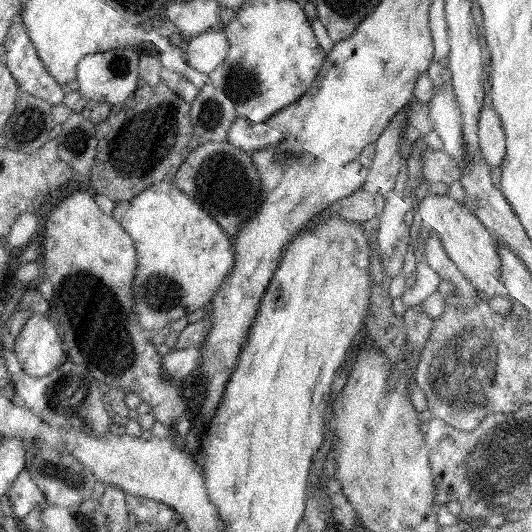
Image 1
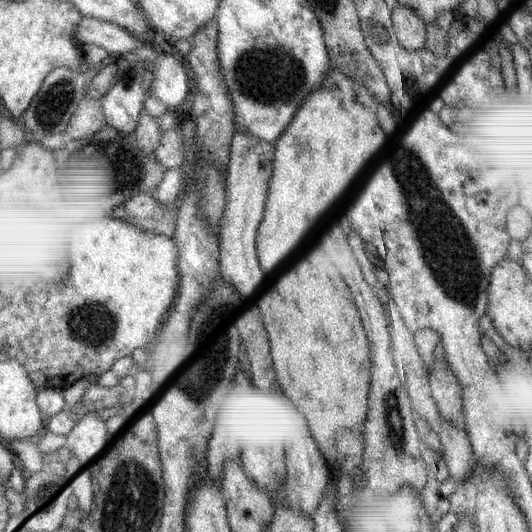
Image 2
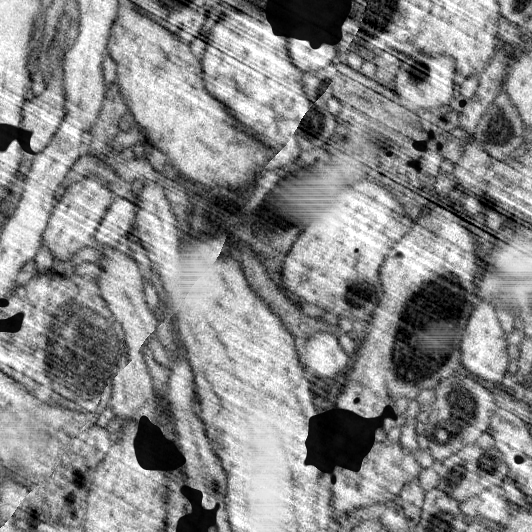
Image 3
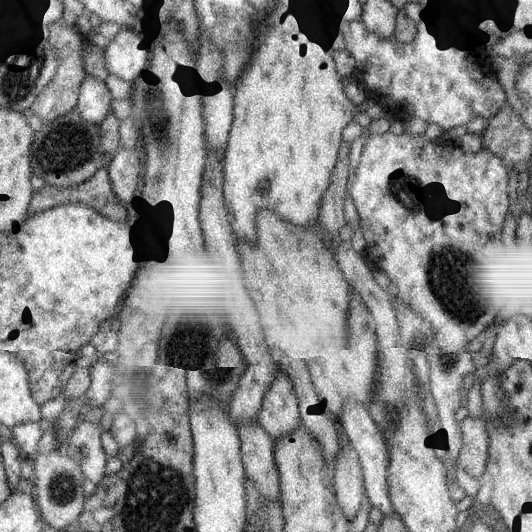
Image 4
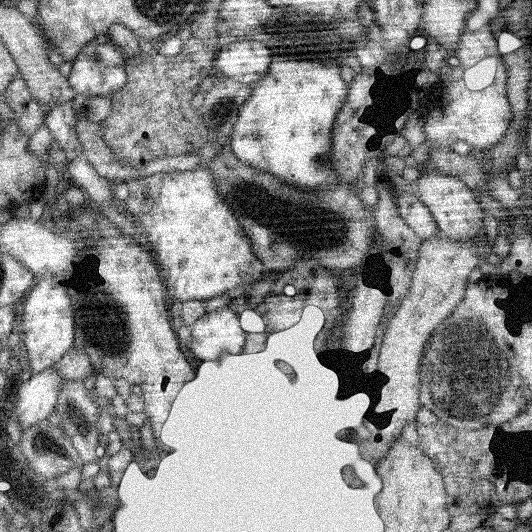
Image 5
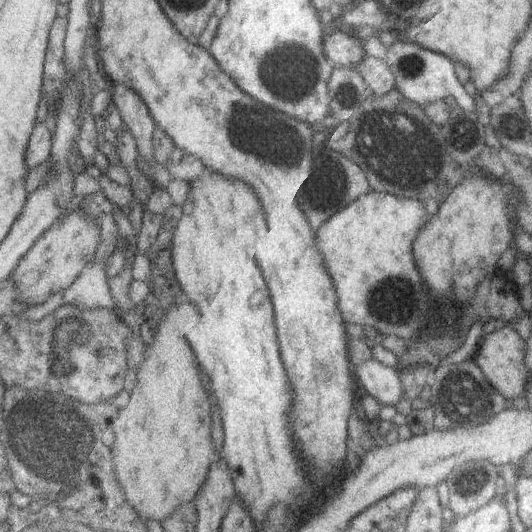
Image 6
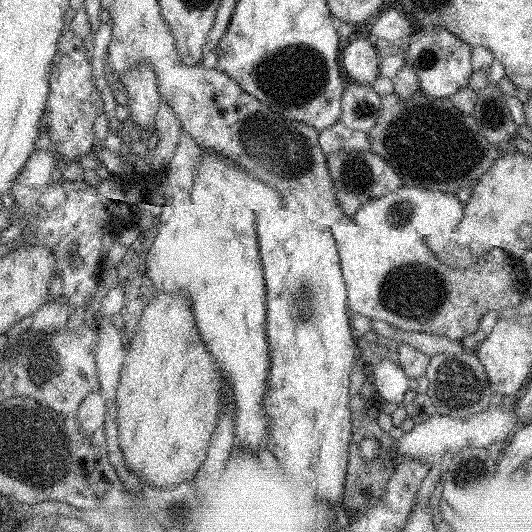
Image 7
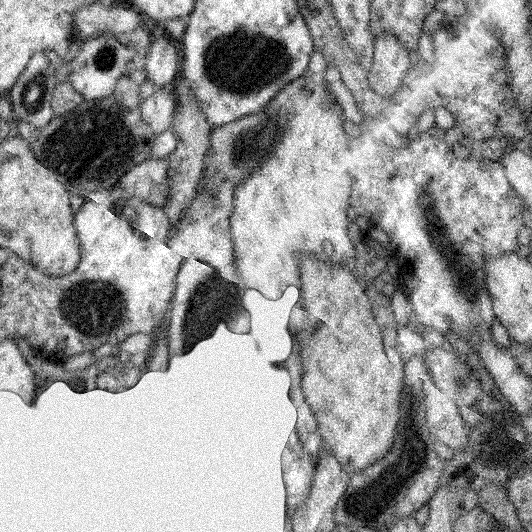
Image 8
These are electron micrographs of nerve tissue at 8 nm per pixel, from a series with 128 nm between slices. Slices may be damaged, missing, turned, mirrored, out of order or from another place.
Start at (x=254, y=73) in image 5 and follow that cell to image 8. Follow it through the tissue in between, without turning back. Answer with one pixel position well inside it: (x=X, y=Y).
(x=161, y=64)

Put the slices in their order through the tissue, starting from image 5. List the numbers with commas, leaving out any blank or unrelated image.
5, 3, 1, 6, 7, 8, 2, 4

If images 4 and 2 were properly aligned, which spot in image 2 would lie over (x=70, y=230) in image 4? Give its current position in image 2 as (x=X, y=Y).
(x=99, y=254)

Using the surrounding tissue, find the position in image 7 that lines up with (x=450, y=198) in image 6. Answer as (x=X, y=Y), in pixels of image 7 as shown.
(x=474, y=190)

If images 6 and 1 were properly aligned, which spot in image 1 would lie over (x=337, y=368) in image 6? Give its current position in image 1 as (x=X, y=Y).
(x=195, y=366)

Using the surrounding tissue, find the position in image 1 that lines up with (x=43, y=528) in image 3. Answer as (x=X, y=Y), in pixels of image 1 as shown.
(x=490, y=524)

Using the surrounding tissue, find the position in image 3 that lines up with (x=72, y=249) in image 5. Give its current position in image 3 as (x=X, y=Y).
(x=451, y=261)

